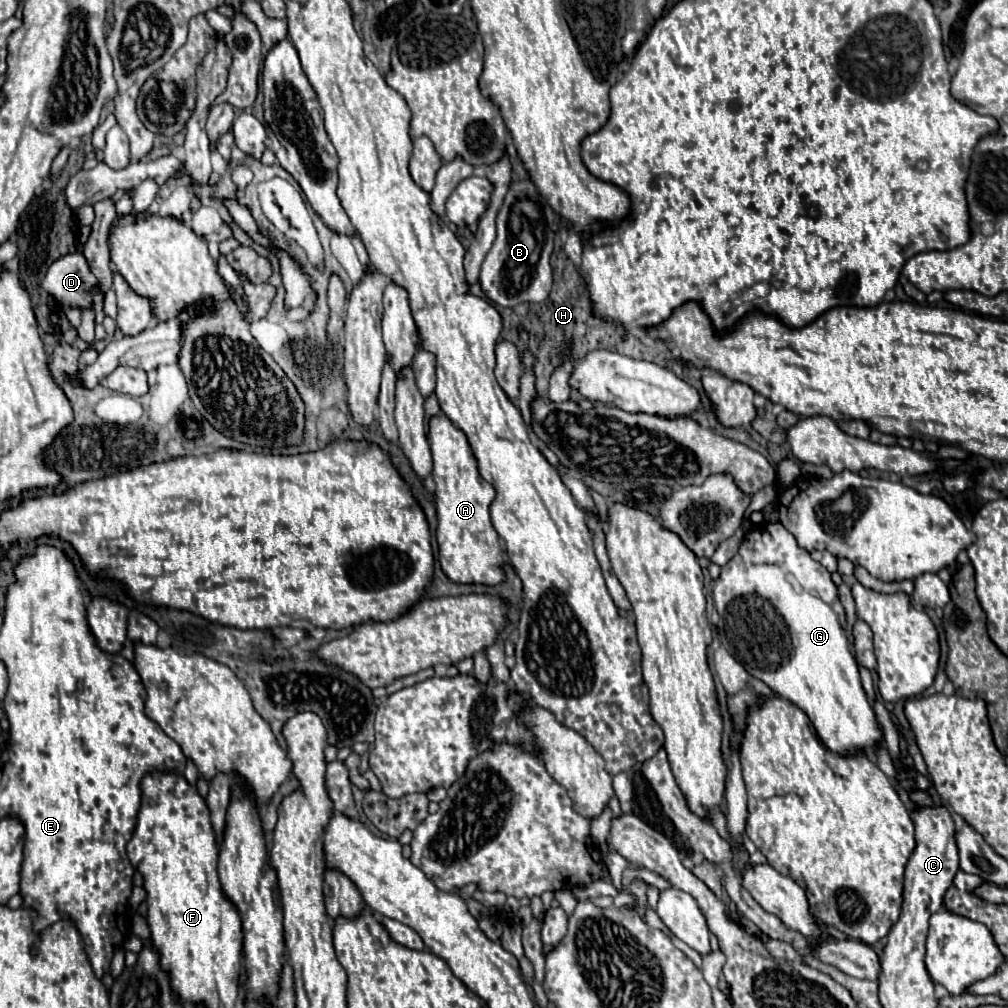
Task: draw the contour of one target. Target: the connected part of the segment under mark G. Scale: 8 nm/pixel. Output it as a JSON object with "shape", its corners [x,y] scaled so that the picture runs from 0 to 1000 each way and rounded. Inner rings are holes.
{"shape":[[[758,519],[754,525],[746,525],[746,529],[738,533],[738,537],[736,537],[732,549],[722,557],[722,561],[716,563],[714,572],[708,576],[708,600],[710,600],[710,606],[712,606],[712,610],[714,610],[714,624],[718,626],[720,634],[722,634],[722,638],[724,638],[724,642],[726,642],[726,644],[724,644],[726,650],[738,660],[738,664],[740,664],[746,672],[758,676],[758,678],[760,678],[770,689],[774,689],[776,693],[782,693],[782,695],[786,695],[788,699],[792,699],[792,701],[804,711],[806,719],[810,721],[810,727],[813,729],[813,733],[817,735],[817,739],[819,739],[825,747],[857,747],[859,743],[865,743],[865,741],[869,741],[871,737],[877,735],[877,725],[875,725],[875,721],[873,721],[873,717],[871,717],[871,713],[869,713],[869,707],[867,707],[867,703],[863,701],[861,691],[859,691],[859,688],[857,688],[857,684],[855,684],[853,670],[851,670],[851,660],[849,660],[849,654],[847,654],[845,648],[843,648],[841,634],[839,634],[839,630],[837,630],[837,624],[835,624],[835,620],[833,620],[833,616],[831,616],[831,612],[829,612],[829,608],[823,604],[823,602],[835,602],[835,600],[833,600],[833,594],[831,594],[831,584],[829,584],[829,580],[825,578],[823,568],[821,568],[813,559],[806,557],[806,553],[802,551],[802,547],[794,545],[792,539],[790,539],[790,535],[788,535],[788,531],[782,529],[774,519]],[[782,566],[792,574],[792,578],[794,578],[796,582],[808,586],[810,590],[804,588],[804,586],[798,586],[798,584],[796,584],[796,586],[790,586],[790,584],[782,578],[782,574],[780,574]]]}

